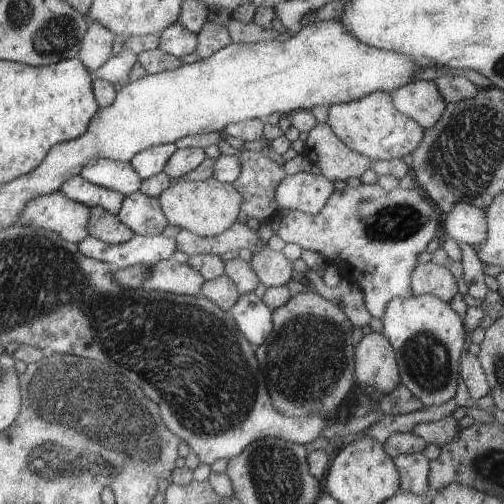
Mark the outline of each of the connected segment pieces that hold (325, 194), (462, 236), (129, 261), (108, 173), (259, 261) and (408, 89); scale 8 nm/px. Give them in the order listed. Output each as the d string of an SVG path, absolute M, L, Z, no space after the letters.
M315 170L297 172L293 176L285 176L277 184L275 200L281 211L297 210L315 215L323 209L333 190L332 182Z
M457 202L453 210L445 216L443 229L447 237L457 244L479 246L485 242L487 236L485 214L468 203Z
M134 235L128 242L115 245L86 237L76 246L83 256L105 264L114 264L118 269L134 265L151 267L157 262L172 260L172 254L176 252L174 238L162 235Z
M109 159L89 162L89 165L79 172L79 176L93 185L113 190L123 197L139 191L142 182L128 162Z
M264 247L252 254L248 263L264 287L279 287L291 285L293 264L280 251Z
M412 81L389 92L393 108L417 122L422 129L433 126L445 109L445 102L433 81Z

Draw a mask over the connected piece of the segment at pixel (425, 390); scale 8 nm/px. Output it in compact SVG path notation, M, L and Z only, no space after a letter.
M431 294L394 297L381 316L381 333L389 340L395 354L400 385L425 407L439 406L453 398L460 375L460 355L464 335L461 318Z

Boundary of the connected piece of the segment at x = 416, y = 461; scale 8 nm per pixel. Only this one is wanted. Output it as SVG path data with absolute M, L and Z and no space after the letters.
M401 454L394 457L393 463L399 474L399 489L415 495L426 495L427 476L429 475L429 461L425 454Z

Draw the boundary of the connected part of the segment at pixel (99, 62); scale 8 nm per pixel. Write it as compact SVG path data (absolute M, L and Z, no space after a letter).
M87 21L87 31L81 40L77 59L87 68L87 71L100 68L111 56L110 50L115 34L105 26Z

